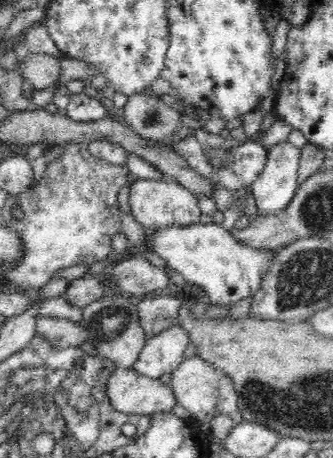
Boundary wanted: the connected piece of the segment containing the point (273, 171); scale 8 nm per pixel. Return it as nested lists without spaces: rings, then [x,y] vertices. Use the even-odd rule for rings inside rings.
[[[288,141],[268,150],[267,165],[250,190],[255,217],[276,212],[289,203],[299,185],[299,163],[301,148]]]

